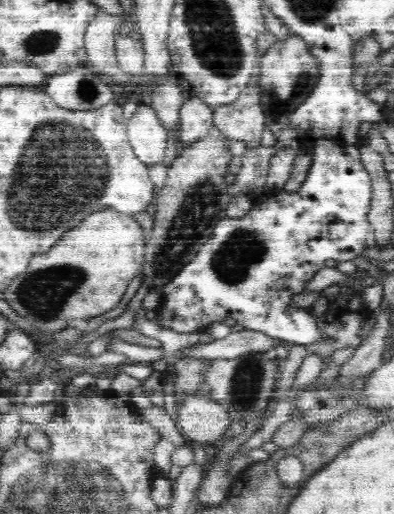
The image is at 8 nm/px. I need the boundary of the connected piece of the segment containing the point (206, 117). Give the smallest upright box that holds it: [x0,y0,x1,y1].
[180,96,214,149]

